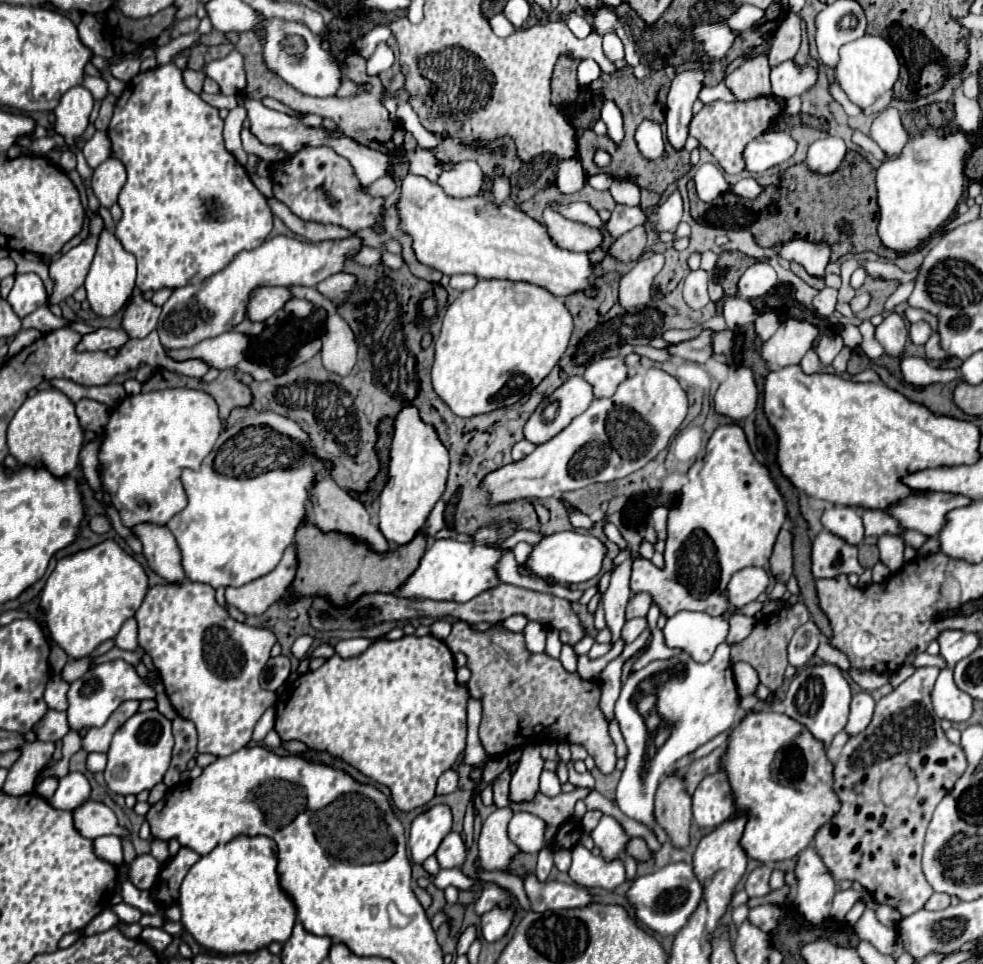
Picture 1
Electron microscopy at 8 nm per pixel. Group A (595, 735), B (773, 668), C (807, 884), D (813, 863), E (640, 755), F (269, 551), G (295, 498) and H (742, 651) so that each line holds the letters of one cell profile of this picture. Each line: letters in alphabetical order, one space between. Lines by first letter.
A
B H
C D
E
F G

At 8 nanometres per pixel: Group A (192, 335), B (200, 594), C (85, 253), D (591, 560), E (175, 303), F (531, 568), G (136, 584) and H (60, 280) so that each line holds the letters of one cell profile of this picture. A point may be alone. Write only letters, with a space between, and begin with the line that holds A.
A E
B
C H
D F
G

